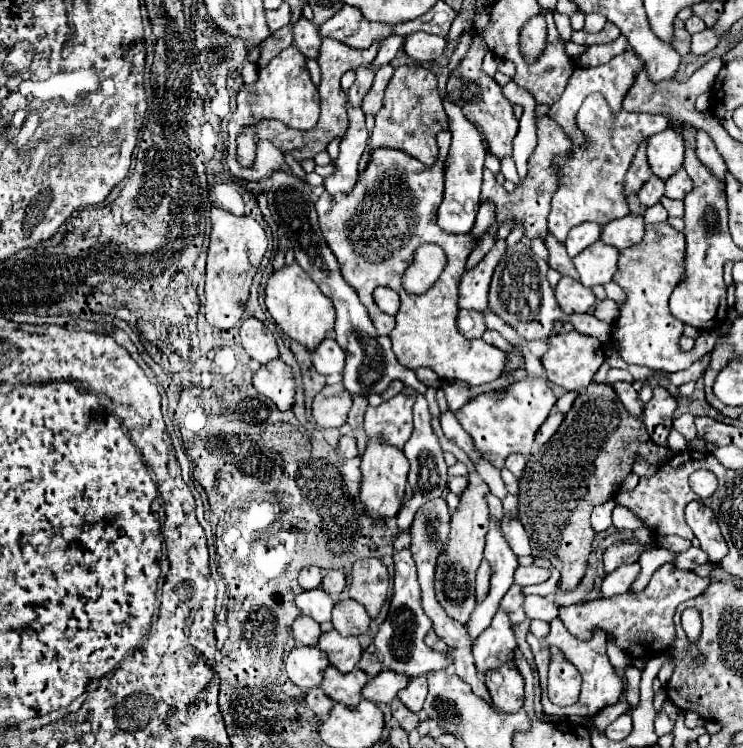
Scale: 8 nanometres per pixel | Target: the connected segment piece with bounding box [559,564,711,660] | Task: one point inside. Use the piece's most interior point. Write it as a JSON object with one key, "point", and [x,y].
{"point":[640,623]}

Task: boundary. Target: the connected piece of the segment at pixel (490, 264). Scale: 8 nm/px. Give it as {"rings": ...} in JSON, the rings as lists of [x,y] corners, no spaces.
{"rings":[[[497,240],[495,246],[489,250],[489,254],[471,270],[467,270],[461,276],[459,284],[459,306],[465,310],[475,310],[475,312],[485,312],[487,310],[487,292],[489,292],[489,282],[493,276],[493,270],[501,256],[505,254],[507,246],[505,240]]]}

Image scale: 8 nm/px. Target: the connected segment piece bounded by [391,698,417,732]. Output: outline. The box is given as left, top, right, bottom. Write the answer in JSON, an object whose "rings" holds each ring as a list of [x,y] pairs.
{"rings":[[[395,698],[395,700],[391,702],[391,710],[393,710],[393,716],[399,720],[401,728],[405,728],[407,732],[411,732],[411,730],[415,728],[415,724],[417,724],[417,714],[409,712],[409,710],[401,704],[399,698]]]}

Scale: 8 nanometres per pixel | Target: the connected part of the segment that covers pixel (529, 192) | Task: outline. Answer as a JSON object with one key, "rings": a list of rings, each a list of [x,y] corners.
{"rings":[[[539,116],[537,118],[537,148],[529,158],[525,184],[515,188],[515,192],[505,194],[505,188],[501,184],[495,184],[493,174],[489,170],[483,170],[481,200],[489,198],[497,204],[497,226],[511,220],[513,226],[523,224],[525,236],[531,236],[531,240],[535,240],[535,238],[545,240],[551,198],[559,188],[559,168],[557,168],[557,164],[553,164],[553,158],[555,156],[569,156],[571,154],[569,148],[571,148],[571,140],[561,132],[561,128],[557,124],[553,124],[553,120],[549,120],[547,116]]]}

